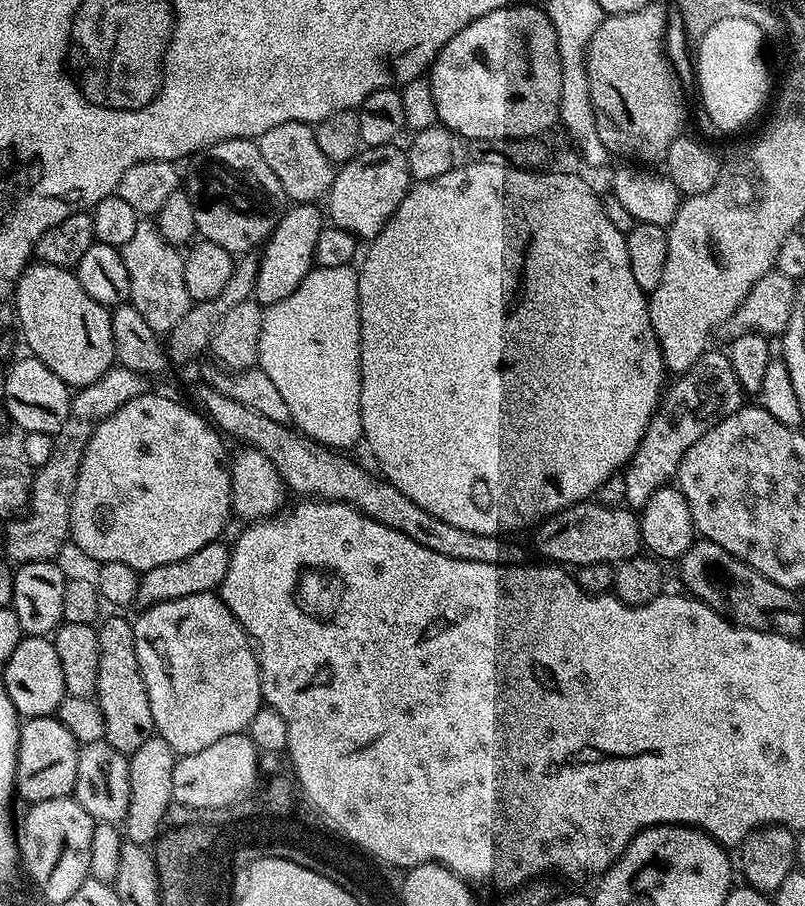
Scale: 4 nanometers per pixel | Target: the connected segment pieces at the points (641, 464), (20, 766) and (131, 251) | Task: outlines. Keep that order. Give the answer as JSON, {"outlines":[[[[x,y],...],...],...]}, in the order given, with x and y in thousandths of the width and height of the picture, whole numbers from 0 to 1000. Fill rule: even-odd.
{"outlines":[[[[899,386],[873,389],[865,403],[841,414],[839,419],[840,425],[824,434],[815,456],[798,479],[798,488],[793,488],[793,497],[788,497],[773,521],[778,532],[778,553],[790,563],[807,554],[809,547],[817,545],[817,541],[831,538],[839,531],[852,497],[857,497],[857,492],[862,492],[877,475],[912,457],[925,445],[927,434],[919,427],[909,401],[904,398],[904,390]]],[[[68,789],[31,794],[25,801],[20,833],[19,877],[35,883],[36,889],[57,885],[62,881],[89,879],[94,869],[99,827],[101,822],[96,821],[92,810],[87,810],[87,806],[82,806]]],[[[175,245],[166,258],[161,258],[161,267],[154,269],[152,277],[157,302],[161,302],[163,336],[195,369],[206,369],[221,360],[226,347],[231,347],[234,339],[241,334],[231,320],[229,283],[219,279],[222,278],[220,270],[209,269],[189,245]]]]}

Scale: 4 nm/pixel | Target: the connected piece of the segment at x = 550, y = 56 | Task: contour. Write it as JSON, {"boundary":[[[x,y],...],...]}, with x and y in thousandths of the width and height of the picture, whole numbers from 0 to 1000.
{"boundary":[[[637,3],[634,9],[609,11],[584,29],[569,33],[542,61],[534,76],[542,130],[568,151],[588,155],[632,155],[671,150],[696,131],[698,108],[698,73],[693,64],[693,46],[688,29],[675,8]]]}

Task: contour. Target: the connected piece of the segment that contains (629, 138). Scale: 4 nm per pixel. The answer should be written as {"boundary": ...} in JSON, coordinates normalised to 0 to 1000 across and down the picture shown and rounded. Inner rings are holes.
{"boundary":[[[807,2],[798,11],[766,18],[752,17],[738,33],[728,60],[728,82],[733,86],[733,108],[738,117],[738,135],[743,139],[743,152],[761,173],[776,172],[776,178],[795,183],[810,183],[824,178],[832,159],[851,145],[850,97],[825,58],[825,39],[830,35],[830,13],[822,6]]]}

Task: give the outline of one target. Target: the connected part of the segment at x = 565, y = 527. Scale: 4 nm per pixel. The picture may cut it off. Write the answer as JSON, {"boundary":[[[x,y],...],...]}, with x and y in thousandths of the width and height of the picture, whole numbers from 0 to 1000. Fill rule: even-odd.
{"boundary":[[[735,550],[688,566],[661,589],[660,604],[663,609],[666,604],[667,611],[681,617],[677,619],[689,620],[696,625],[719,625],[733,620],[764,625],[778,616],[796,613],[798,609],[794,568],[784,560],[748,558]]]}

